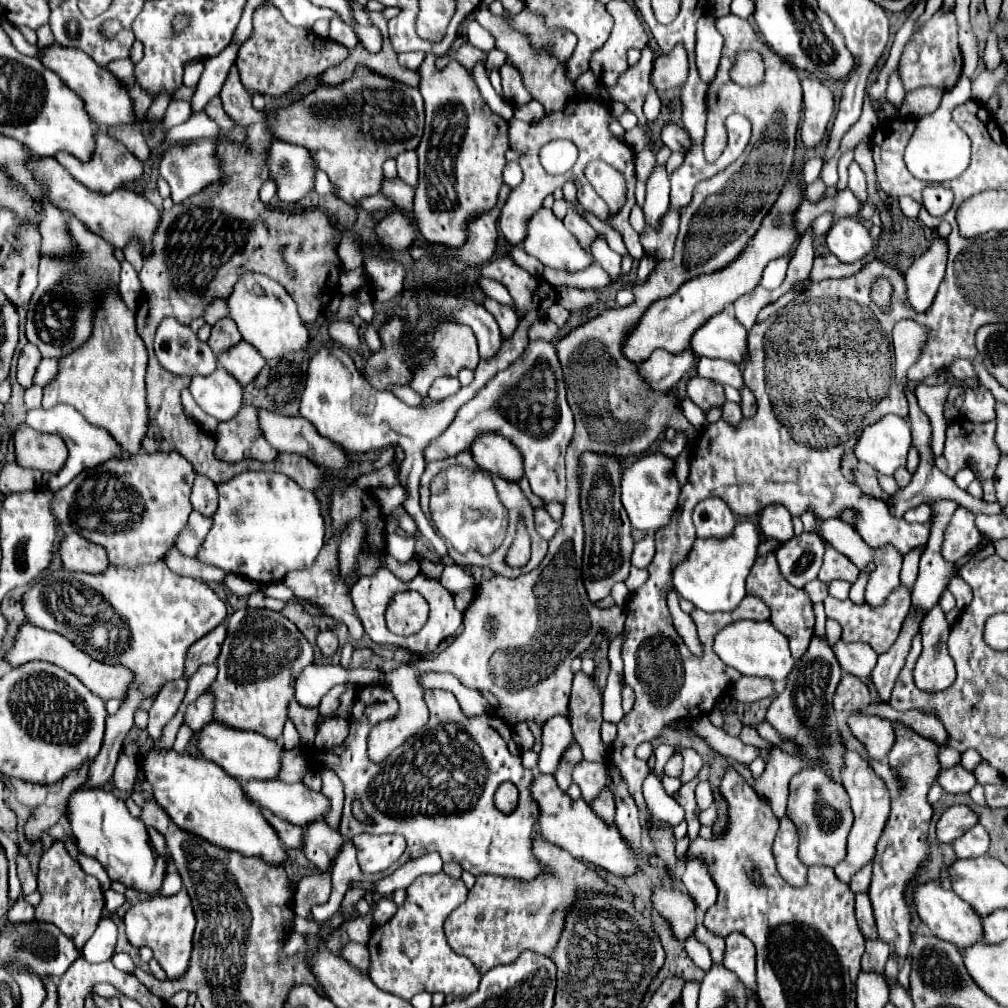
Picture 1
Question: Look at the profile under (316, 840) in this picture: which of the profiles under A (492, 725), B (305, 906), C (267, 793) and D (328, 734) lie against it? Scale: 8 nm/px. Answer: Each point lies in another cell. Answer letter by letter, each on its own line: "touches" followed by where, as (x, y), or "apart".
A: touches (341, 848)
B: touches (323, 871)
C: touches (313, 822)
D: apart

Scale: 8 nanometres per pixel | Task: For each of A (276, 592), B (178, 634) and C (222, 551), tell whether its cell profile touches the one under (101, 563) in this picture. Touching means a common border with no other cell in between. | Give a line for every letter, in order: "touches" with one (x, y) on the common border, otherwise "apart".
A: apart
B: touches (86, 573)
C: apart

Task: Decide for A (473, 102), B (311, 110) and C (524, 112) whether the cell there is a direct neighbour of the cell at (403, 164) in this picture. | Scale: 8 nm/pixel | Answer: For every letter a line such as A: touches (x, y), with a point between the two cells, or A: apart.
A: touches (418, 168)
B: touches (404, 151)
C: apart

